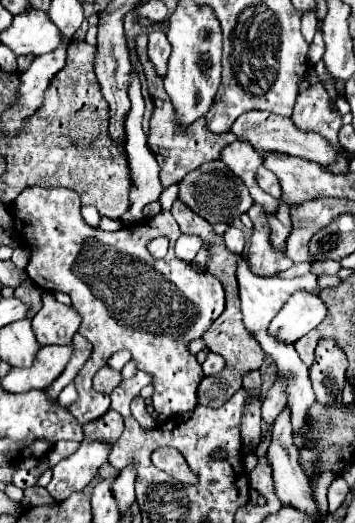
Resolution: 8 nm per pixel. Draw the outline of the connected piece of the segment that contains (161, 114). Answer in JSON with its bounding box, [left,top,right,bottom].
[137,35,237,187]

